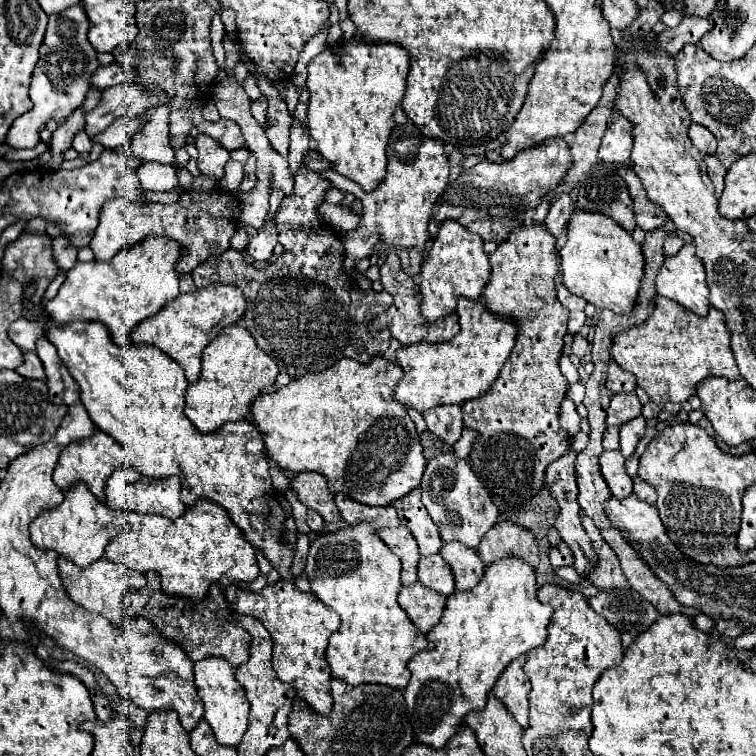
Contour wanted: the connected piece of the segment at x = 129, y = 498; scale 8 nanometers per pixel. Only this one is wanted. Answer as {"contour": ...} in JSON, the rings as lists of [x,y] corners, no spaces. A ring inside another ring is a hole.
{"contour":[[[113,477],[109,481],[109,505],[117,511],[135,513],[155,513],[167,519],[177,519],[185,513],[185,503],[181,501],[181,481],[179,477],[151,479],[141,477],[125,487],[115,487]]]}

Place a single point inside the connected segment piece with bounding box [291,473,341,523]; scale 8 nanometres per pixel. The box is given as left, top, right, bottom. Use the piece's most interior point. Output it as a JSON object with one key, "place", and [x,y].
{"place":[311,488]}

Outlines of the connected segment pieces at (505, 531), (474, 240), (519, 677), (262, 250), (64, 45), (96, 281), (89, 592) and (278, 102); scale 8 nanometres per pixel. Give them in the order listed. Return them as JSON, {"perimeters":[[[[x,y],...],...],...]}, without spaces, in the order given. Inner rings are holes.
{"perimeters":[[[[501,521],[491,531],[487,531],[487,535],[481,539],[477,553],[481,555],[485,567],[505,557],[523,559],[533,569],[539,563],[539,549],[533,533],[515,525],[513,521]]],[[[443,221],[421,265],[421,275],[419,275],[421,297],[423,297],[421,315],[425,317],[425,321],[433,323],[441,317],[455,313],[459,297],[471,299],[471,301],[481,299],[481,293],[483,293],[483,287],[487,285],[489,275],[491,275],[491,265],[489,265],[487,253],[483,251],[481,237],[461,227],[457,221]]],[[[527,655],[517,657],[499,677],[499,681],[495,683],[493,695],[507,707],[507,711],[515,717],[515,721],[521,725],[521,729],[525,729],[529,725],[529,689],[531,683],[523,671],[523,665],[527,661]]],[[[269,215],[265,225],[259,229],[259,233],[255,237],[251,237],[251,241],[247,245],[247,253],[255,261],[271,259],[275,245],[277,245],[277,229],[275,229],[275,223],[273,223],[273,215]]],[[[81,5],[69,7],[63,13],[49,17],[45,41],[39,49],[41,57],[35,67],[31,91],[29,91],[33,109],[15,119],[15,123],[11,125],[9,133],[7,133],[7,139],[5,139],[5,143],[11,145],[13,149],[37,147],[37,143],[41,141],[40,133],[47,127],[45,125],[47,119],[55,119],[57,123],[63,123],[85,101],[85,95],[89,89],[89,79],[91,79],[93,71],[99,67],[97,51],[89,43],[87,31],[89,31],[89,19],[83,13]]],[[[149,237],[135,247],[119,251],[107,263],[101,263],[101,261],[77,263],[67,273],[67,279],[61,285],[55,299],[45,303],[45,313],[47,313],[49,321],[53,321],[55,325],[67,325],[73,321],[99,321],[109,329],[113,341],[119,347],[129,347],[131,345],[131,331],[143,319],[159,313],[169,301],[173,301],[179,295],[179,275],[175,273],[175,263],[179,259],[179,253],[181,253],[179,243],[165,239],[165,237]]],[[[59,559],[59,577],[63,581],[63,587],[67,591],[67,595],[71,597],[73,603],[77,603],[79,607],[83,607],[85,611],[91,613],[99,613],[105,619],[109,619],[111,625],[121,627],[123,625],[123,599],[131,589],[141,589],[145,587],[145,575],[139,571],[131,571],[119,563],[111,563],[107,559],[99,559],[95,561],[91,567],[79,569],[75,567],[71,561],[67,559]]],[[[255,75],[259,89],[263,95],[267,95],[269,99],[269,109],[267,109],[267,139],[271,141],[271,145],[275,147],[275,151],[279,151],[279,155],[287,157],[289,151],[289,131],[291,131],[291,115],[287,111],[287,103],[281,97],[281,93],[277,91],[277,87],[273,83],[269,83],[263,75]]]]}

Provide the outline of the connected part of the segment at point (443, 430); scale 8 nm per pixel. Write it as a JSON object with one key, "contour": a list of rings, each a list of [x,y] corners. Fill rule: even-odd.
{"contour":[[[437,407],[425,415],[427,427],[443,443],[453,445],[461,437],[461,409],[459,407]]]}

